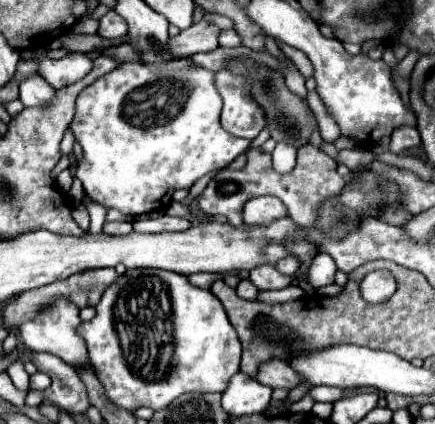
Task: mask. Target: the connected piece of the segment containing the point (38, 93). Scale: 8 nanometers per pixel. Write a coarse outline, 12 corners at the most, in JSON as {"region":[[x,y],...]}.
{"region":[[40,76],[20,84],[24,106],[46,106],[56,90]]}

